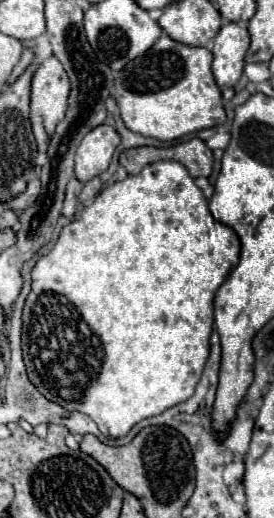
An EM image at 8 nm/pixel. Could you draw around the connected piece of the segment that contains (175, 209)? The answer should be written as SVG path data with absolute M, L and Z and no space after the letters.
M157 161L145 165L139 175L129 175L125 181L117 181L105 187L89 207L83 209L81 217L61 229L55 247L37 259L31 269L31 293L23 307L23 361L27 367L29 381L37 391L53 403L59 403L67 411L79 411L89 415L105 437L125 437L129 429L141 419L163 413L165 409L183 403L195 391L203 365L209 357L209 337L213 329L213 297L219 285L227 279L231 269L239 263L241 243L237 233L215 221L207 207L207 199L201 189L193 183L193 177L177 161Z

